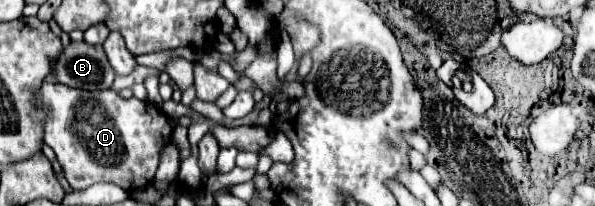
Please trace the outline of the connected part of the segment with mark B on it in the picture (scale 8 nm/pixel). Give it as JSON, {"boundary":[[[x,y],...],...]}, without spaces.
{"boundary":[[[72,42],[62,48],[54,70],[56,80],[70,88],[104,90],[114,82],[114,68],[110,66],[100,44],[90,46],[86,42]]]}

